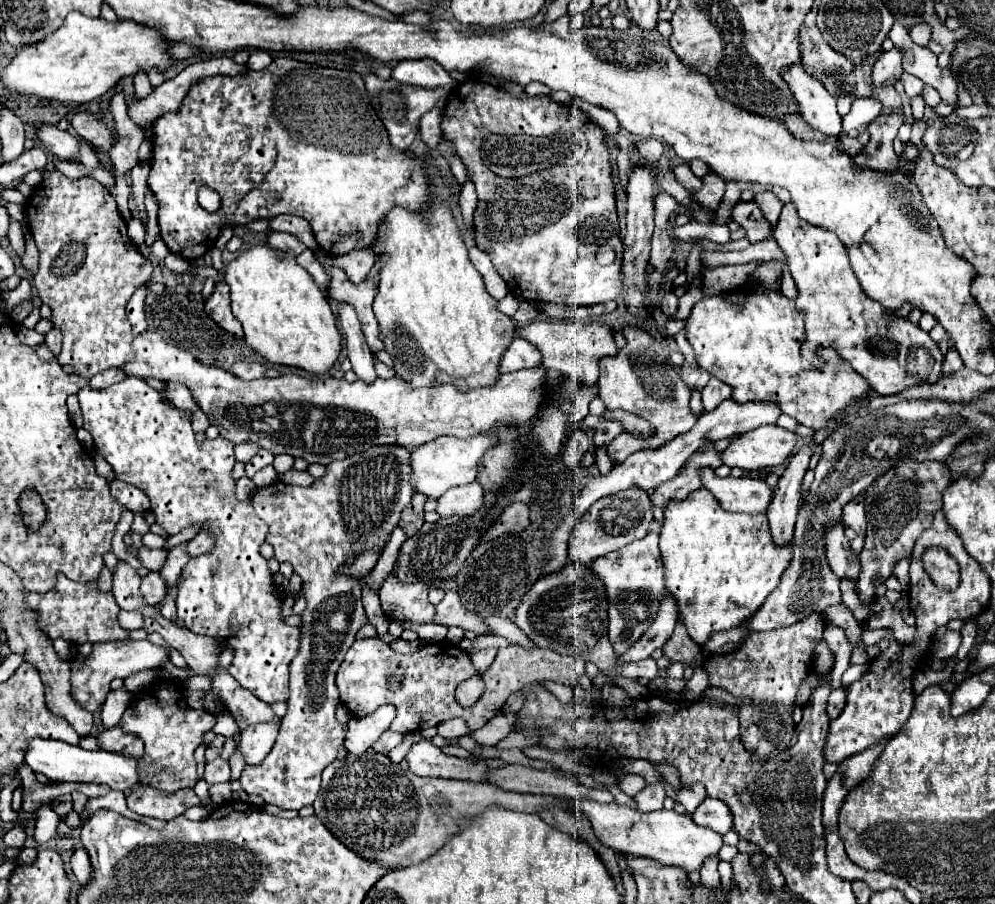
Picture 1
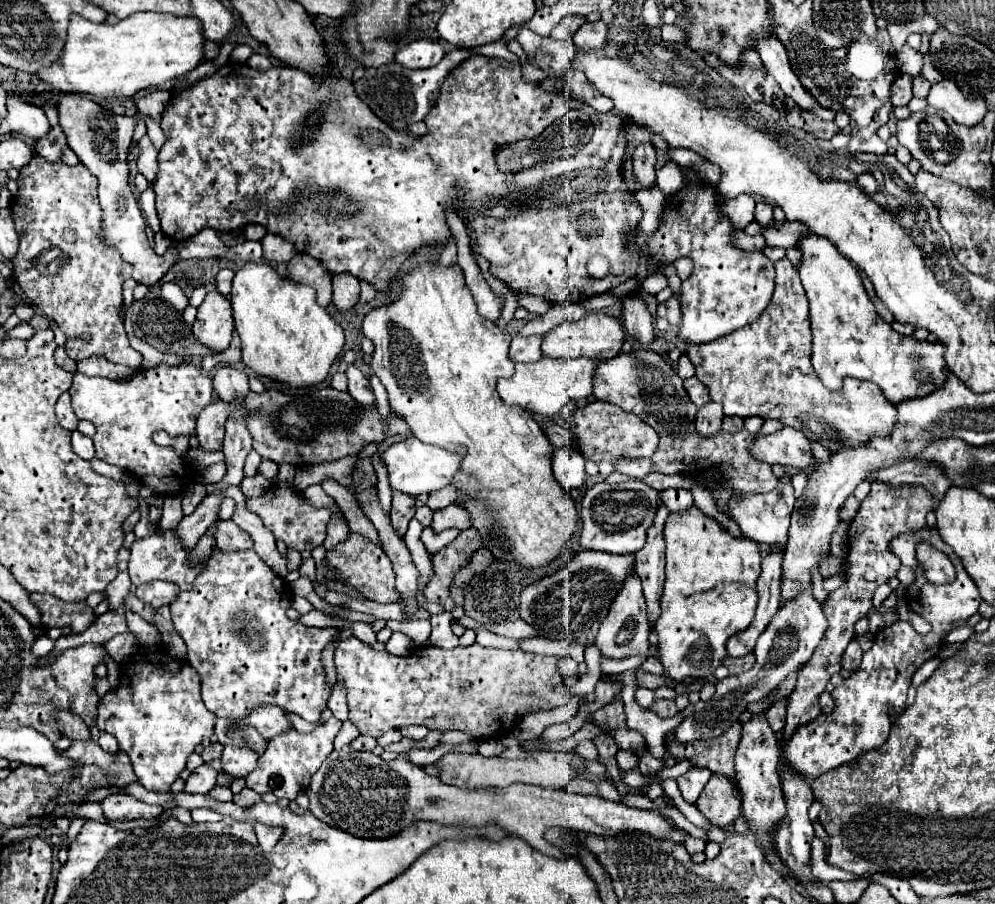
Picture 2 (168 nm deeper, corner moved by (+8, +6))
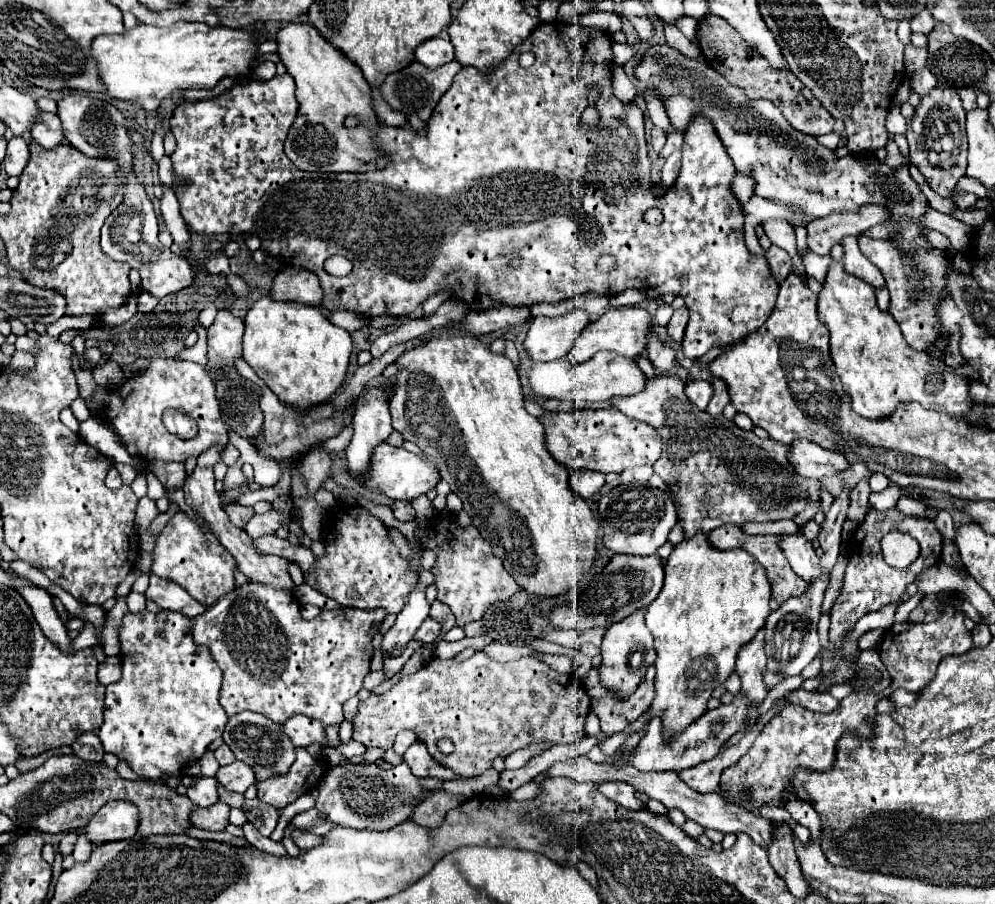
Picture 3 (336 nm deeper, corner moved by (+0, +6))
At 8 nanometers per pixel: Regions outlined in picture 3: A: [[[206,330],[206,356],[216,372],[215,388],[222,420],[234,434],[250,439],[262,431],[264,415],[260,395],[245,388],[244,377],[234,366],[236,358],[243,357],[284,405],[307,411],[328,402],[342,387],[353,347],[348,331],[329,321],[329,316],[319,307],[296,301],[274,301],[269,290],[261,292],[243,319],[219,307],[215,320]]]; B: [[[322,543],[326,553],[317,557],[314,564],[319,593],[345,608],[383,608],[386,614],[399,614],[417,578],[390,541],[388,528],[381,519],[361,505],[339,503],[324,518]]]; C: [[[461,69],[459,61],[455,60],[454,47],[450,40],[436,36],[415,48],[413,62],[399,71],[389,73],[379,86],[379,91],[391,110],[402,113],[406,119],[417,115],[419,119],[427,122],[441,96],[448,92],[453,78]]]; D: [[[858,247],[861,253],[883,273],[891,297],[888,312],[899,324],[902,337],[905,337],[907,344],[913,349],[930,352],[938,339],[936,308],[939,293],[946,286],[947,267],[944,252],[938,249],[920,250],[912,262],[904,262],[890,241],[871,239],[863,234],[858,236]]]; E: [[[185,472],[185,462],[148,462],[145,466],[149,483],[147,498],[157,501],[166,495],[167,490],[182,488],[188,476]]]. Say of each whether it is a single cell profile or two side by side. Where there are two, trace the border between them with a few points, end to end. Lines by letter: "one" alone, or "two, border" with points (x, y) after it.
A: two, border (243, 319), (241, 338), (242, 356)
B: one
C: two, border (414, 60), (428, 68), (435, 68), (450, 60), (454, 60)
D: one
E: two, border (145, 471), (149, 471), (166, 490)

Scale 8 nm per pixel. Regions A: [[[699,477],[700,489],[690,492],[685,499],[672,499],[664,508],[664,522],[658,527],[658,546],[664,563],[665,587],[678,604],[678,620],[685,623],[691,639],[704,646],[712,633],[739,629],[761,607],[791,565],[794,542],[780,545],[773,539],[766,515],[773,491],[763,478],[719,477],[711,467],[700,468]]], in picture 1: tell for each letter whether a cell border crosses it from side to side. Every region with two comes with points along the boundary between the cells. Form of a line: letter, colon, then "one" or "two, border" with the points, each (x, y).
A: two, border (702, 487), (704, 486), (723, 508), (731, 512), (765, 512)

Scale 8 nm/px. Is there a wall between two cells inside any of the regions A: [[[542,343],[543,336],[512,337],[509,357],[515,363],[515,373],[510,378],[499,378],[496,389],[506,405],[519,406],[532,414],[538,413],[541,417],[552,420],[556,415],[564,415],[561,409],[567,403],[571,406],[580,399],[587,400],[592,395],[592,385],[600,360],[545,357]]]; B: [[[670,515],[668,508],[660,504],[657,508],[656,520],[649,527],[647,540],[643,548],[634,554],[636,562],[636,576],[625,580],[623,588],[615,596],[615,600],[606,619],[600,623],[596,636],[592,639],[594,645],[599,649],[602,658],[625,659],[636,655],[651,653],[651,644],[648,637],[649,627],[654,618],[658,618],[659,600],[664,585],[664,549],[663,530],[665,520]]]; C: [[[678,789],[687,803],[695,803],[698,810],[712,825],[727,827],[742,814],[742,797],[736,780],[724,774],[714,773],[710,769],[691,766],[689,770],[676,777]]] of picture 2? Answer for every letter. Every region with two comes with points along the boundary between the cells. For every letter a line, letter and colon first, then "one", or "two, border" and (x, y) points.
A: two, border (543, 356), (532, 362), (515, 363)
B: two, border (637, 575), (645, 600), (649, 624)
C: two, border (711, 773), (696, 799), (696, 803)

